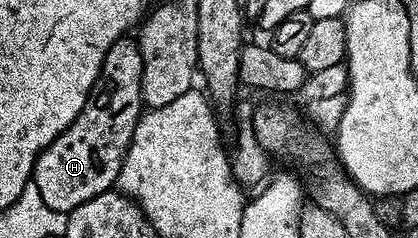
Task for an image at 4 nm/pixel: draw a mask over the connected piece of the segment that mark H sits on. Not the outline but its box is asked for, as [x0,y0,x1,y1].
[33,38,144,213]

